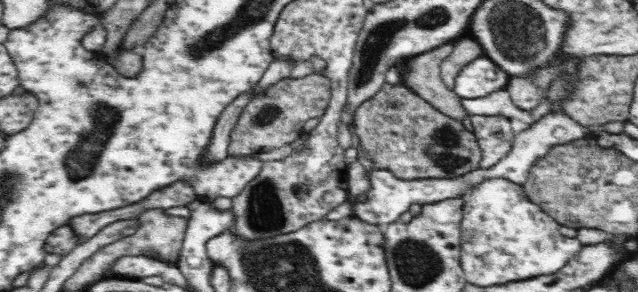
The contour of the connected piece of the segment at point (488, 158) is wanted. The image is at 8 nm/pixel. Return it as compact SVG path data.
M470 115L474 126L474 135L482 150L477 169L494 167L502 158L505 158L512 149L513 130L510 119L504 116Z

